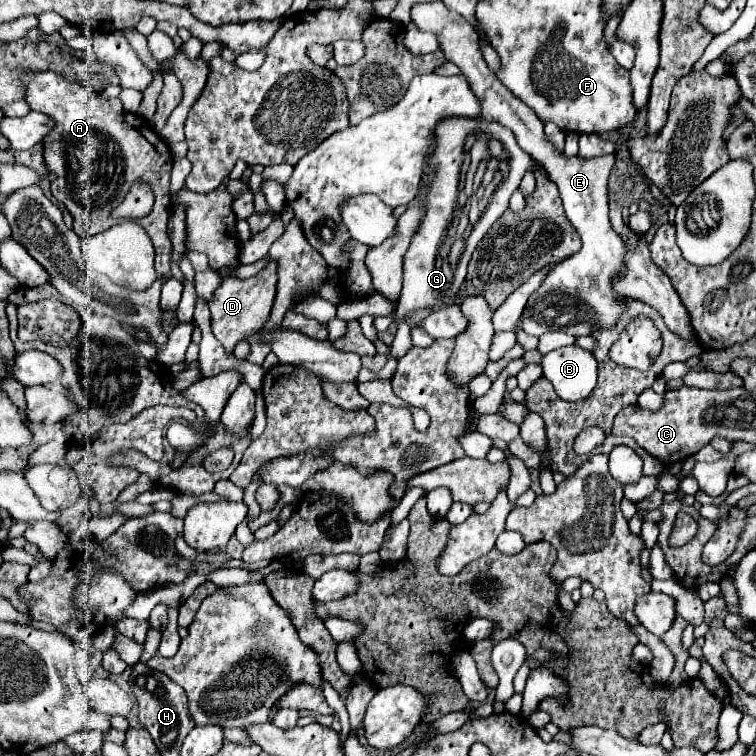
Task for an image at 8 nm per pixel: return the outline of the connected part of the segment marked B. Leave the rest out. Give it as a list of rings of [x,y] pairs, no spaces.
[[[575,344],[545,354],[541,366],[545,378],[555,386],[555,392],[563,400],[585,400],[597,384],[595,356]]]

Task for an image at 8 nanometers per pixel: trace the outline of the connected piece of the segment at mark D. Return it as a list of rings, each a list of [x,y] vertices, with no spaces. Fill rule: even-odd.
[[[271,260],[265,270],[257,276],[239,280],[239,278],[225,278],[221,286],[213,292],[209,300],[211,310],[211,332],[223,344],[225,352],[231,352],[235,344],[247,336],[251,336],[257,328],[265,324],[269,318],[273,298],[275,298],[275,284],[277,284],[277,262]]]

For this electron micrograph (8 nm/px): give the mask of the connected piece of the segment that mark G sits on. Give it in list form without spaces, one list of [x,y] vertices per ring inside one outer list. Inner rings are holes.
[[[443,120],[441,124],[437,124],[437,154],[433,154],[433,160],[425,166],[425,172],[429,172],[429,168],[437,168],[437,176],[429,184],[429,192],[425,196],[425,200],[427,200],[427,214],[425,214],[417,234],[413,236],[407,254],[405,254],[405,262],[403,262],[403,290],[401,290],[401,296],[399,296],[399,302],[397,302],[397,310],[391,316],[375,318],[374,324],[378,332],[387,330],[395,318],[403,320],[411,312],[417,312],[417,310],[423,310],[423,308],[435,308],[437,304],[453,304],[457,294],[459,294],[461,284],[465,282],[467,264],[471,260],[471,254],[473,254],[475,246],[485,236],[489,226],[507,210],[509,198],[519,188],[521,178],[527,172],[533,172],[533,174],[535,172],[543,172],[547,176],[545,168],[537,160],[533,160],[525,150],[519,148],[513,132],[509,132],[507,128],[501,128],[499,124],[485,124],[485,120]],[[475,132],[491,132],[491,136],[499,136],[499,142],[509,152],[509,166],[511,166],[511,170],[509,170],[509,176],[493,192],[487,210],[481,214],[481,218],[477,220],[477,224],[469,232],[465,244],[461,248],[453,248],[455,246],[455,232],[449,232],[449,226],[451,226],[453,210],[457,206],[459,170],[461,170],[461,164],[463,164],[463,146],[465,146],[467,136],[471,136]]]

